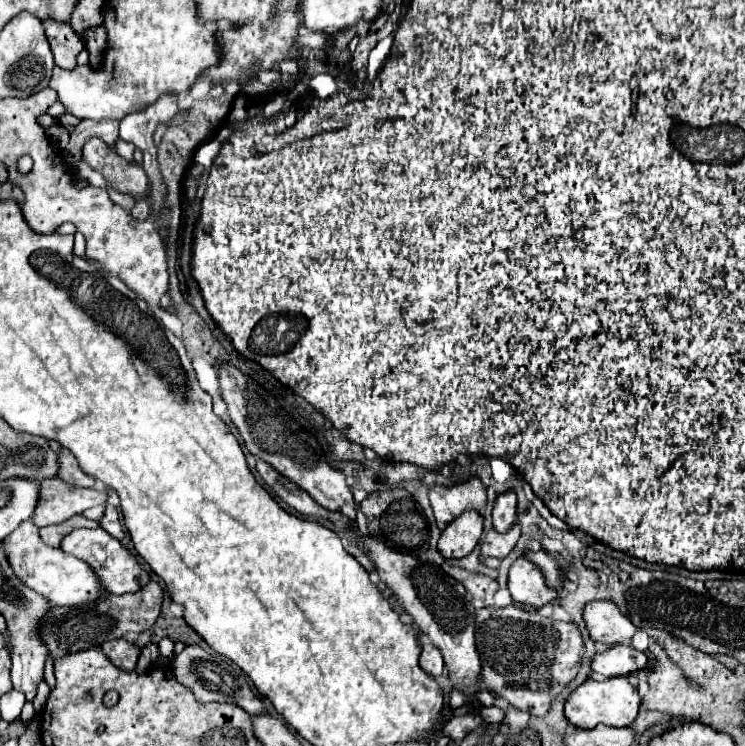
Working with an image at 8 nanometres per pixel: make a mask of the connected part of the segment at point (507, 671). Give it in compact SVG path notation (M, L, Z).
M484 607L476 611L476 647L482 661L482 681L486 689L496 691L512 707L536 717L544 717L550 711L552 701L564 691L564 687L578 675L580 659L584 653L584 639L576 623L556 621L536 611L524 611L522 607Z

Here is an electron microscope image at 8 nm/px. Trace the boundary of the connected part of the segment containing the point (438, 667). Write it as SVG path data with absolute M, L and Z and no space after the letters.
M424 643L424 645L422 645L420 667L422 667L428 675L432 675L432 677L436 677L436 675L442 673L442 669L444 669L444 661L442 661L440 651L438 651L432 643Z

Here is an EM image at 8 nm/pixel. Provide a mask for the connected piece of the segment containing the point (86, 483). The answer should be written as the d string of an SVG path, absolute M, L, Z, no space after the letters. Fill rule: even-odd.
M64 447L58 453L58 477L76 487L94 487L94 479L78 467L76 457L70 455L70 451L66 451Z

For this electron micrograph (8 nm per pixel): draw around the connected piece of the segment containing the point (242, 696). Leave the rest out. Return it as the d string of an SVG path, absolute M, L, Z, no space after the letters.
M186 645L184 651L180 655L174 657L172 661L172 673L176 679L180 679L182 685L190 687L192 693L196 695L198 701L202 703L210 703L210 701L220 701L220 703L236 703L238 707L242 707L246 713L256 715L256 713L264 713L264 703L254 695L252 687L248 689L248 677L246 673L232 663L230 659L226 659L224 655L218 653L208 653L198 645Z

